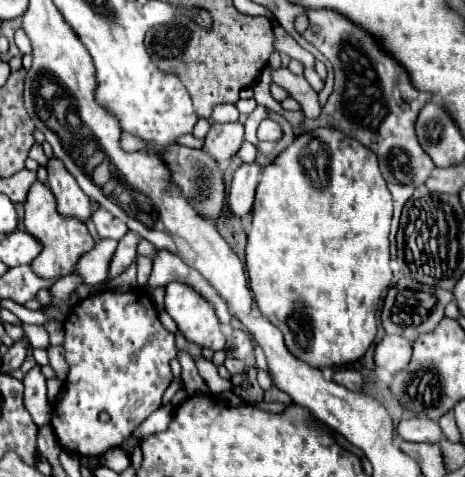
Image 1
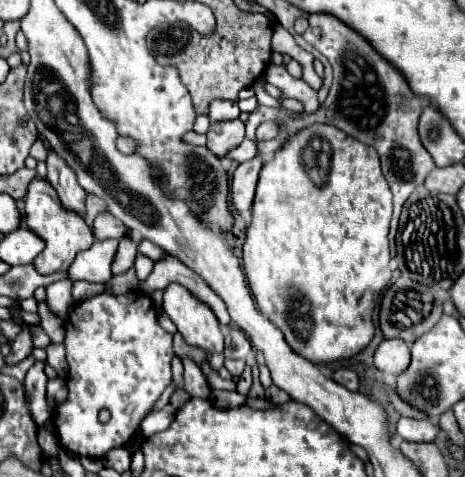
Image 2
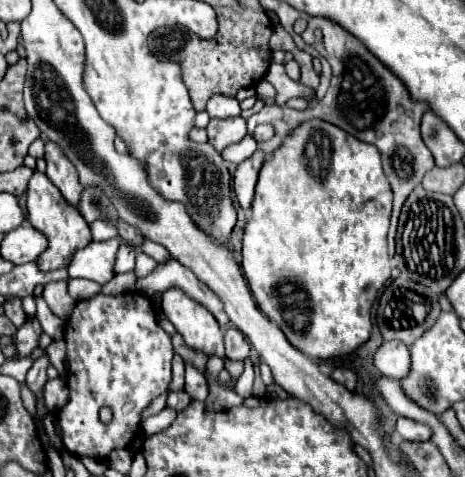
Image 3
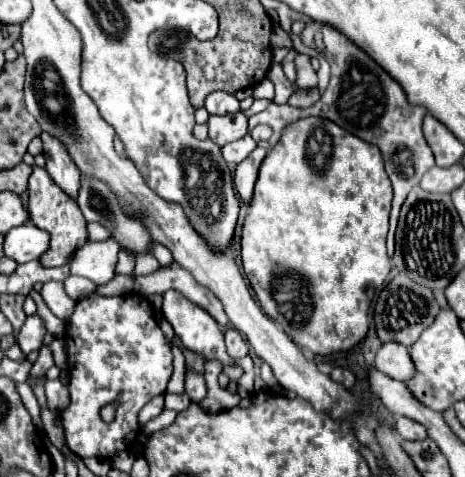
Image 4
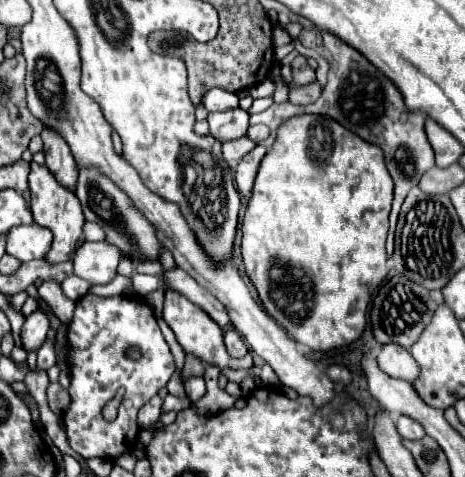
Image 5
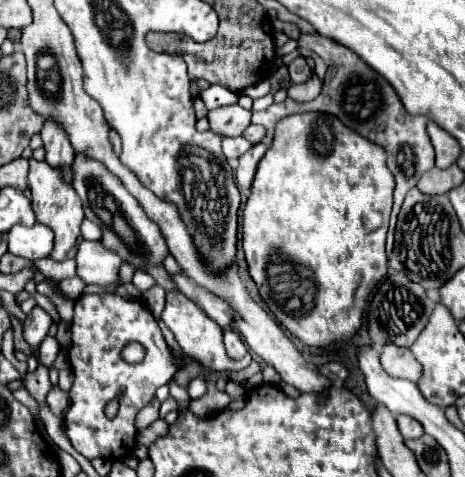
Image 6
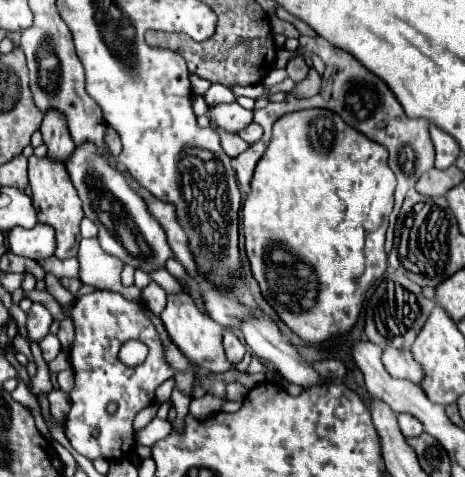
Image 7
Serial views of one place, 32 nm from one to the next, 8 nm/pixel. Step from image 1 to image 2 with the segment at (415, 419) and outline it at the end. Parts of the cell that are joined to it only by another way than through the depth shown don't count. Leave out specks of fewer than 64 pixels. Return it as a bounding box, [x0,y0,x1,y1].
[396,418,436,442]

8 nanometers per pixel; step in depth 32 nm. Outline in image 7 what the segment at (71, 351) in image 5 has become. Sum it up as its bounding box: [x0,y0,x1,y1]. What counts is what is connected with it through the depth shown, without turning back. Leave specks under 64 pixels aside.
[64,290,174,460]

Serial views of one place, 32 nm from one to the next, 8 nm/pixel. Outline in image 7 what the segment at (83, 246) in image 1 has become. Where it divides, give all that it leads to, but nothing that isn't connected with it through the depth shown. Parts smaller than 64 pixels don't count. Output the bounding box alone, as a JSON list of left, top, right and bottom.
[28,154,84,258]

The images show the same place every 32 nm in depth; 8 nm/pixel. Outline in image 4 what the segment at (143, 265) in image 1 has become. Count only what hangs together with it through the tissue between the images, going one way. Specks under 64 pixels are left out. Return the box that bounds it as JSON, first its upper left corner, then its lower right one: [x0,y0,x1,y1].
[136,256,158,274]

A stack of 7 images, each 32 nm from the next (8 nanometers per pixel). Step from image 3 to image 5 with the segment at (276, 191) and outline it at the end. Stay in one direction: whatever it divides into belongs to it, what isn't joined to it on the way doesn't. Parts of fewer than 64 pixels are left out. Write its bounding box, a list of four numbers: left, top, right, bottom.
[242,114,392,352]

